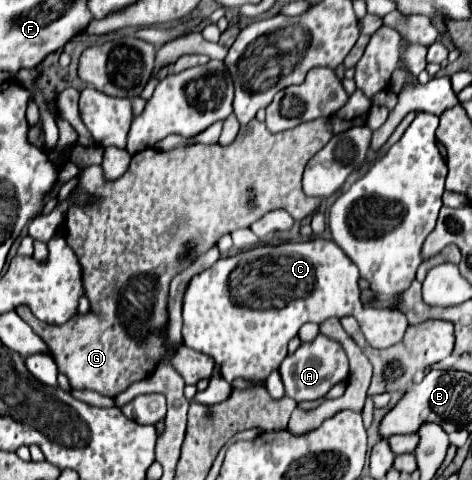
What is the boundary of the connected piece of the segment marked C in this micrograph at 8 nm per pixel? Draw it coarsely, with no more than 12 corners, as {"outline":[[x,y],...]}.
{"outline":[[324,238],[258,246],[190,280],[184,344],[228,382],[266,380],[306,322],[354,316],[374,348],[408,328],[362,306]]}

